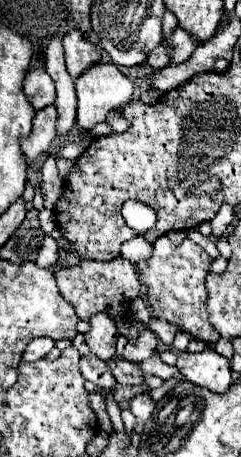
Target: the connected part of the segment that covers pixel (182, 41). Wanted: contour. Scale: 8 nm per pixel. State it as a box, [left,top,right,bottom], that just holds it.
[146,26,198,70]

